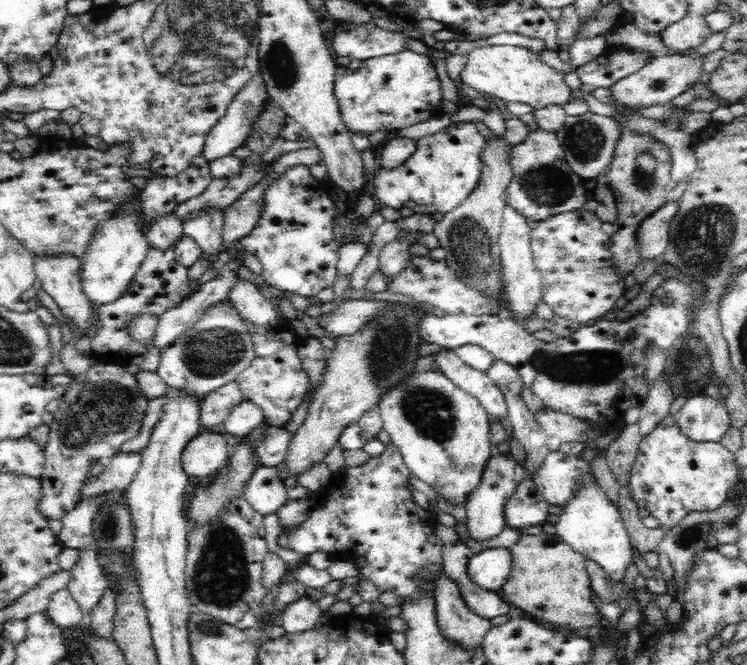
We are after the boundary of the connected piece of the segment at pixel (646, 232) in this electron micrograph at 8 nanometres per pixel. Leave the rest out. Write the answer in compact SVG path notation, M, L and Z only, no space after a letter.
M678 201L667 202L641 222L636 242L642 259L655 259L663 254L670 242L670 222L676 214Z

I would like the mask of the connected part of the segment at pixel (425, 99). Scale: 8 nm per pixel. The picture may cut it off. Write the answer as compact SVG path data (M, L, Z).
M407 49L392 55L370 58L358 70L338 66L334 80L334 95L338 100L344 124L348 127L351 136L363 132L369 136L376 130L385 130L389 137L402 128L424 122L431 116L446 113L441 109L443 100L441 82L430 54L416 54Z

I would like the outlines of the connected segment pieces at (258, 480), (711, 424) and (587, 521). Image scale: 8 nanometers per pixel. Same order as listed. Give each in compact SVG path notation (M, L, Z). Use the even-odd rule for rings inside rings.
M260 465L242 490L242 499L263 517L289 506L281 473L275 466Z
M704 392L690 396L674 417L682 434L698 442L720 443L731 426L725 401Z
M580 476L574 498L562 508L558 523L555 524L556 536L567 542L578 555L598 563L620 589L626 570L633 564L634 552L619 508L606 497L594 476Z

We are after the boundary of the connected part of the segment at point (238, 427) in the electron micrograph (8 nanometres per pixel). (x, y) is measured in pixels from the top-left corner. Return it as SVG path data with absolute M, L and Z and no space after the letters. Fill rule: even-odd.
M243 399L230 411L220 430L227 436L234 435L242 438L246 433L263 425L264 419L265 416L259 406Z

